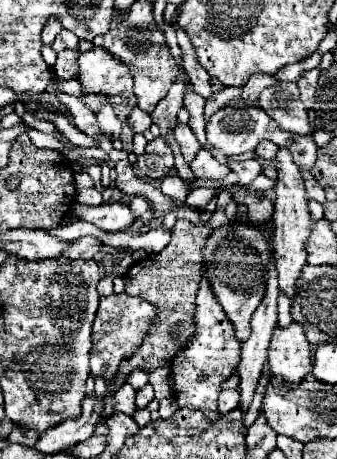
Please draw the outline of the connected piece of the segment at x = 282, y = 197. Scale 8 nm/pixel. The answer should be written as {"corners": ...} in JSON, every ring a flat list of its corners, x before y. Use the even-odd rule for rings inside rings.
{"corners":[[280,148,276,154,276,170,278,170,278,180,276,180,276,200,274,200,274,216,272,222,276,224,276,234,274,234,274,258,276,258,276,270,278,270,278,282,280,290,286,292,288,296,294,296,294,286,296,278,300,276,302,266,306,264,306,252,304,252,304,240,308,238,312,220,308,216,308,200,304,198,304,178,300,170,296,170,296,164,292,164,292,154,288,148]]}

